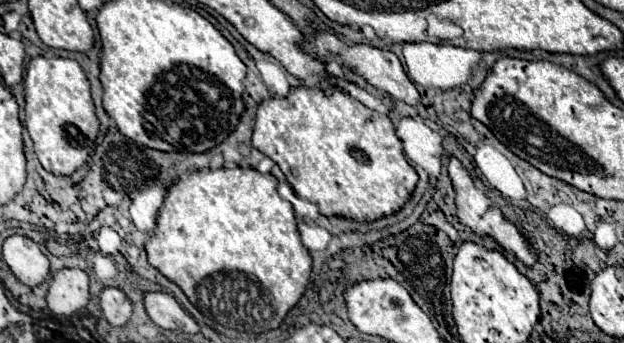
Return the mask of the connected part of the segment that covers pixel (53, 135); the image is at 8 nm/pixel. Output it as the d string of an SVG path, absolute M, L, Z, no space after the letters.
M31 58L25 74L25 126L41 166L57 176L71 176L95 150L99 118L83 68L67 58Z

